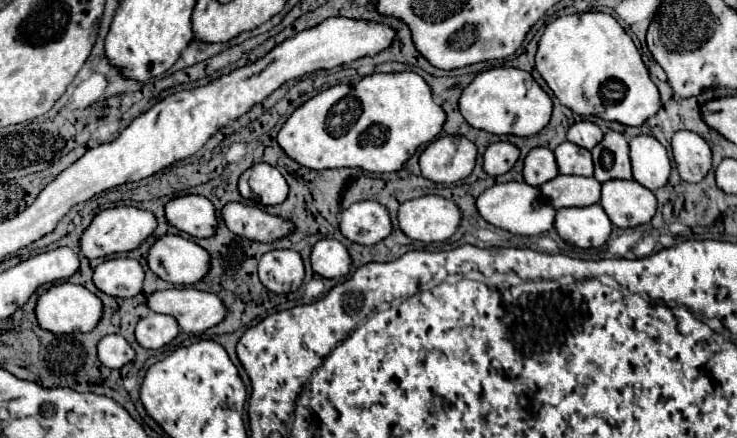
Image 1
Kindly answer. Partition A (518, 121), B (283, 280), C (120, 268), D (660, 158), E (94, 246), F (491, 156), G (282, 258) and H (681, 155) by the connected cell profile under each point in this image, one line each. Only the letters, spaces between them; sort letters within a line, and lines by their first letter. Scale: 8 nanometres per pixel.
A
B G
C
D
E
F
H

